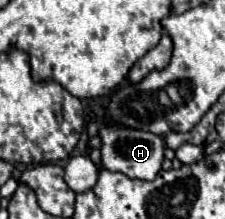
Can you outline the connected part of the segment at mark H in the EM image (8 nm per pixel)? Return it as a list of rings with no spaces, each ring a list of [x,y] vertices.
[[[100,127],[100,137],[102,137],[100,167],[110,171],[120,171],[120,173],[126,173],[128,177],[144,179],[144,181],[152,181],[162,169],[164,141],[160,137],[154,137],[154,133],[142,133],[136,129],[102,129]]]

